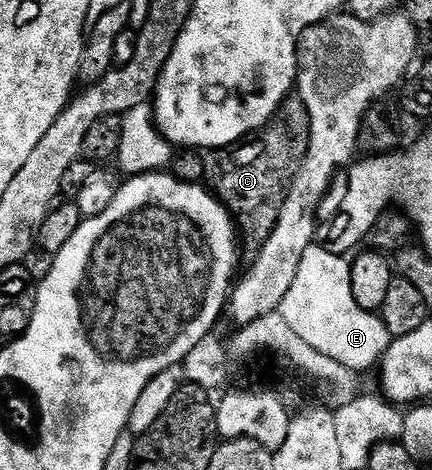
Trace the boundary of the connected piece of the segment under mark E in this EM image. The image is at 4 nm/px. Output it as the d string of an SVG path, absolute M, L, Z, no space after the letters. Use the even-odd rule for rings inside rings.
M320 245L307 248L303 261L299 261L299 273L295 273L295 281L291 289L287 289L287 297L283 297L279 310L283 321L287 321L311 349L319 349L319 353L325 353L331 361L339 361L339 365L347 365L347 369L364 373L380 364L391 336L380 314L363 310L355 301L350 264L346 256L327 253Z

